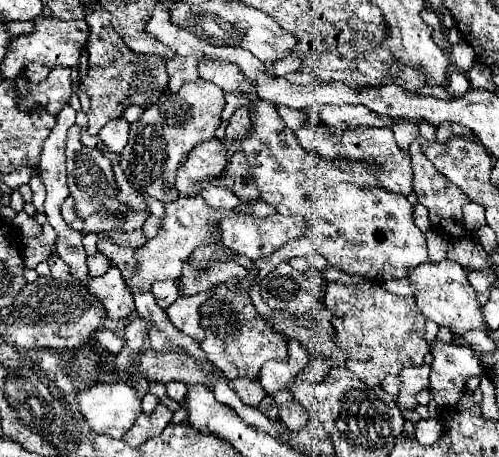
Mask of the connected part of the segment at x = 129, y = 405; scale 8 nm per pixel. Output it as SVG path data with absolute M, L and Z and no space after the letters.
M97 383L91 389L79 393L79 407L83 409L83 415L87 417L91 429L95 433L103 433L115 439L123 439L123 435L133 427L135 419L143 413L141 411L141 401L137 395L137 389L129 383Z

